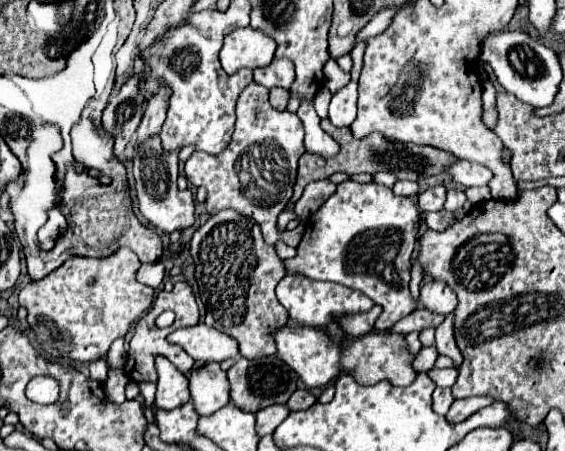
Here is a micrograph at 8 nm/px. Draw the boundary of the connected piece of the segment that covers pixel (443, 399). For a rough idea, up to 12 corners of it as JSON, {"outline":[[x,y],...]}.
{"outline":[[451,389],[433,391],[433,411],[445,415],[453,403]]}

